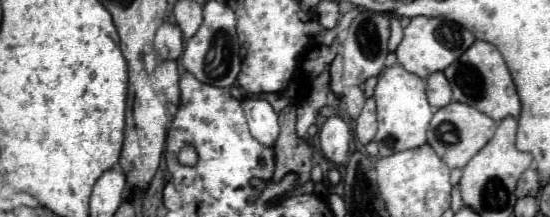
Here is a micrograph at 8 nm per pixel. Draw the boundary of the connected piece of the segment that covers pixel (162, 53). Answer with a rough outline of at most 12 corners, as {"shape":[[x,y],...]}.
{"shape":[[161,24],[155,34],[155,54],[177,60],[183,34],[175,24]]}

